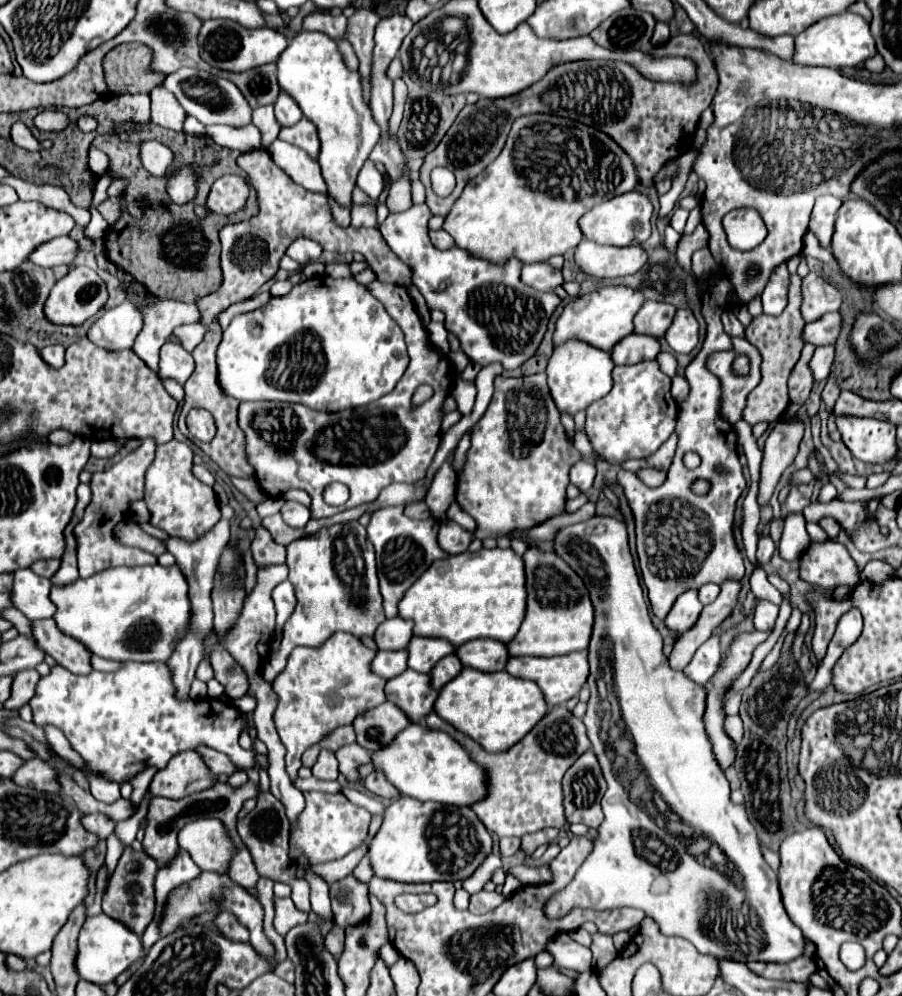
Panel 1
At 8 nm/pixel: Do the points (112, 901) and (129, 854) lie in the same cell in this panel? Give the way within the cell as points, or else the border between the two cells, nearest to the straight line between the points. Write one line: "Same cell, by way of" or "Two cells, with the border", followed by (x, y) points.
Same cell, by way of (117, 878)

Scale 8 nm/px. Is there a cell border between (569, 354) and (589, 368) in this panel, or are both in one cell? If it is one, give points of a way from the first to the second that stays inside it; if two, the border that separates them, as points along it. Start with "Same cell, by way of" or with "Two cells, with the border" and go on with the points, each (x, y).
Same cell, by way of (573, 365)

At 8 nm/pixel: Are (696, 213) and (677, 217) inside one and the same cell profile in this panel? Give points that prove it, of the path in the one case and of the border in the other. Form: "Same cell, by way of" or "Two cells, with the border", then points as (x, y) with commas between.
Two cells, with the border (682, 233), (685, 229), (688, 220), (689, 212)

